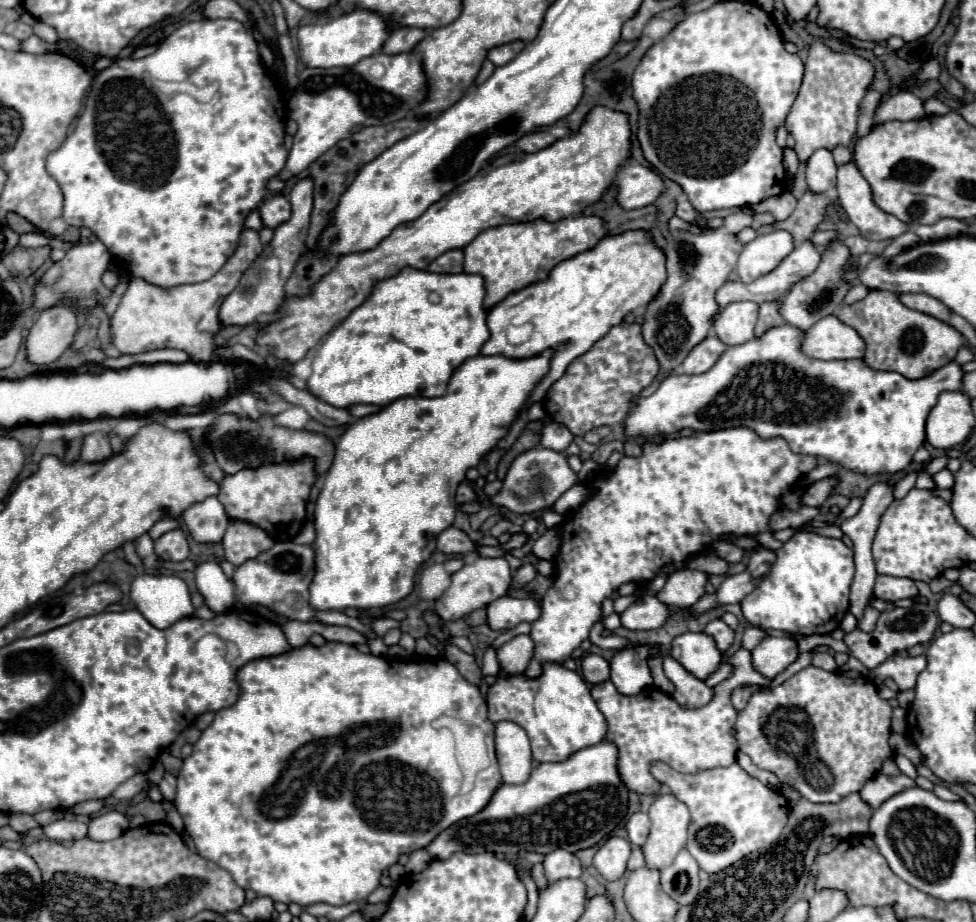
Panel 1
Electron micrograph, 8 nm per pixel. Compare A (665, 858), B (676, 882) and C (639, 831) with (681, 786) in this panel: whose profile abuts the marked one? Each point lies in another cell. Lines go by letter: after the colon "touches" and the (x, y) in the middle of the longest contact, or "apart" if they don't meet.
A: touches (689, 813)
B: touches (693, 857)
C: apart

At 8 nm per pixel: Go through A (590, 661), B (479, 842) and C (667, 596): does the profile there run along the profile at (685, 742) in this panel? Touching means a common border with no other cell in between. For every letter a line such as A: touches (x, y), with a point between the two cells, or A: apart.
A: touches (599, 683)
B: touches (617, 764)
C: apart

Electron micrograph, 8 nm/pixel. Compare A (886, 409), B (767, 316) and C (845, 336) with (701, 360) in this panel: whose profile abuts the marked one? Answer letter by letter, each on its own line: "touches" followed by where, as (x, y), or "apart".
A: touches (704, 371)
B: apart
C: apart

